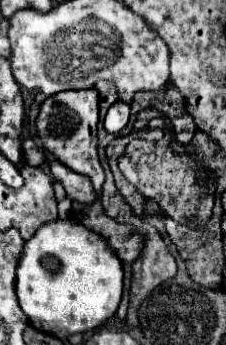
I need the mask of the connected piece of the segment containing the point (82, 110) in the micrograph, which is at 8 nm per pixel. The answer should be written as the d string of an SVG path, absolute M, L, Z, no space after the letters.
M86 88L66 90L46 98L40 106L40 116L36 122L38 140L42 148L46 148L48 154L54 154L70 170L90 176L96 192L100 192L104 184L104 168L98 156L98 120L100 120L98 92L96 88Z

